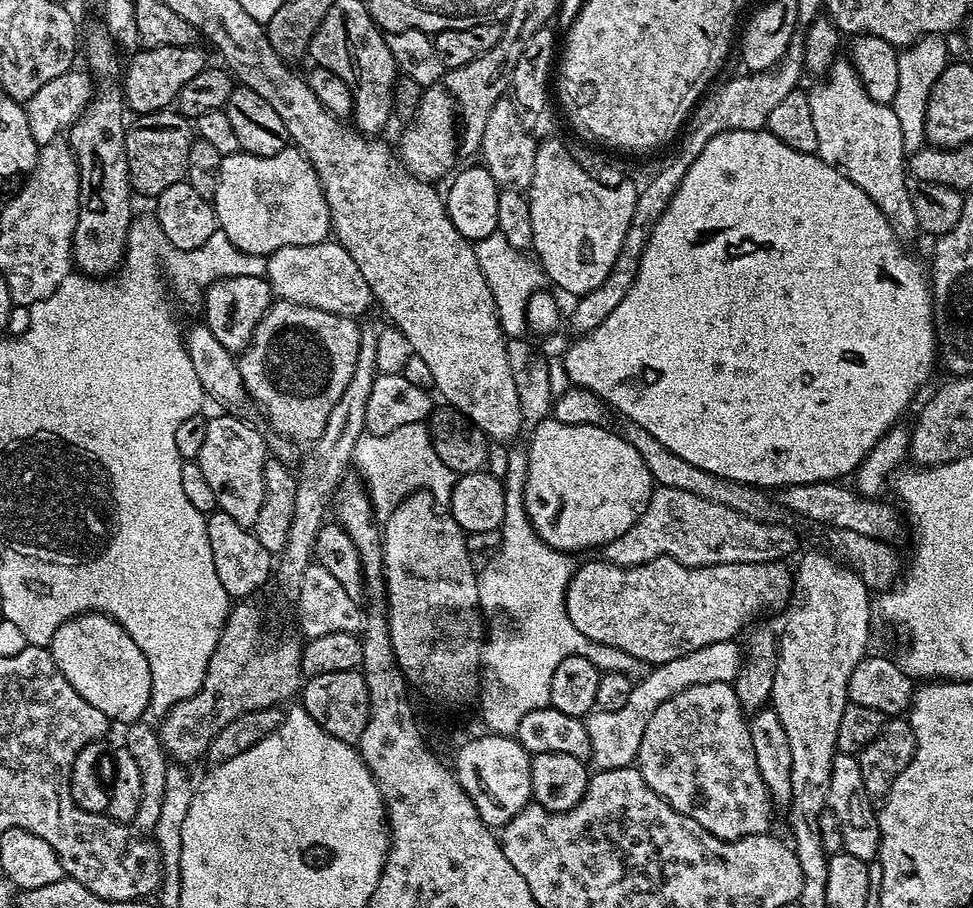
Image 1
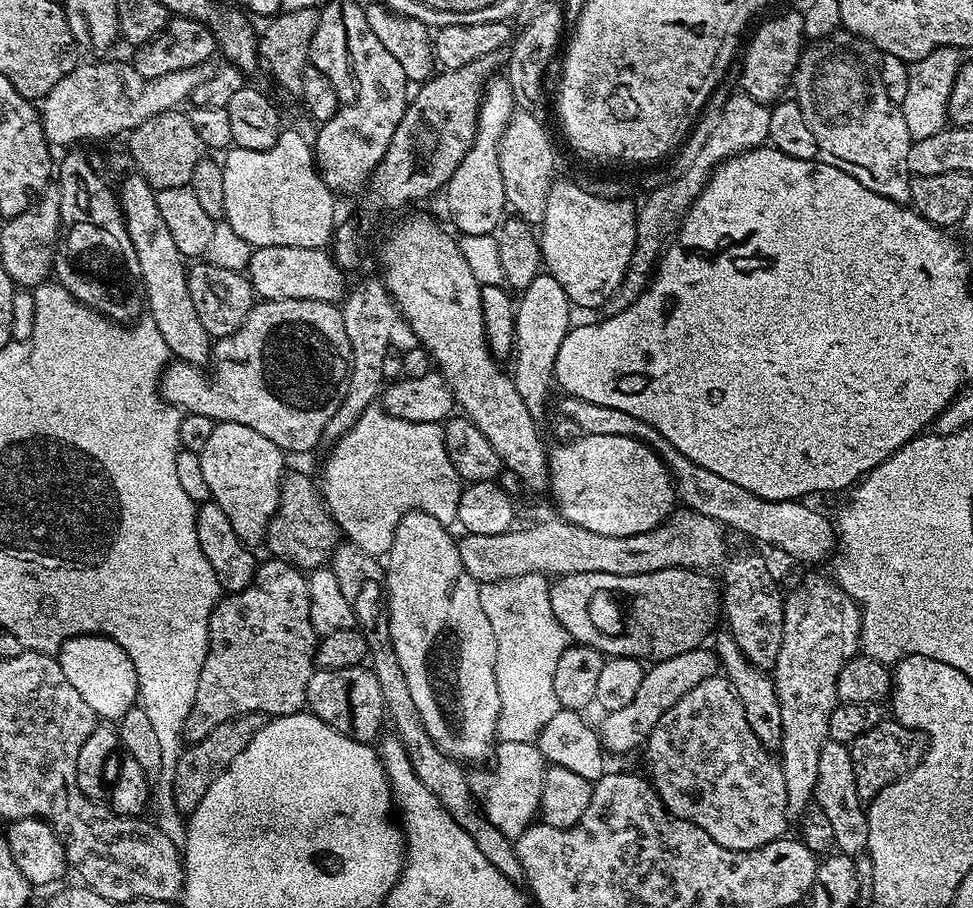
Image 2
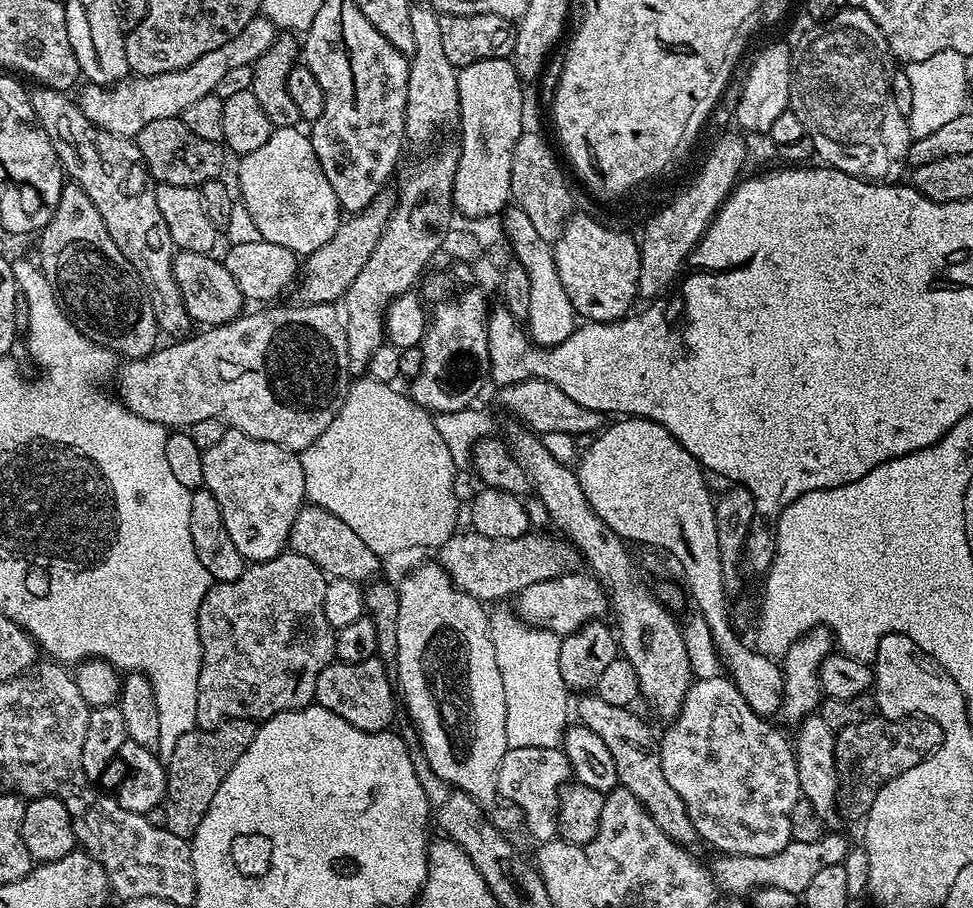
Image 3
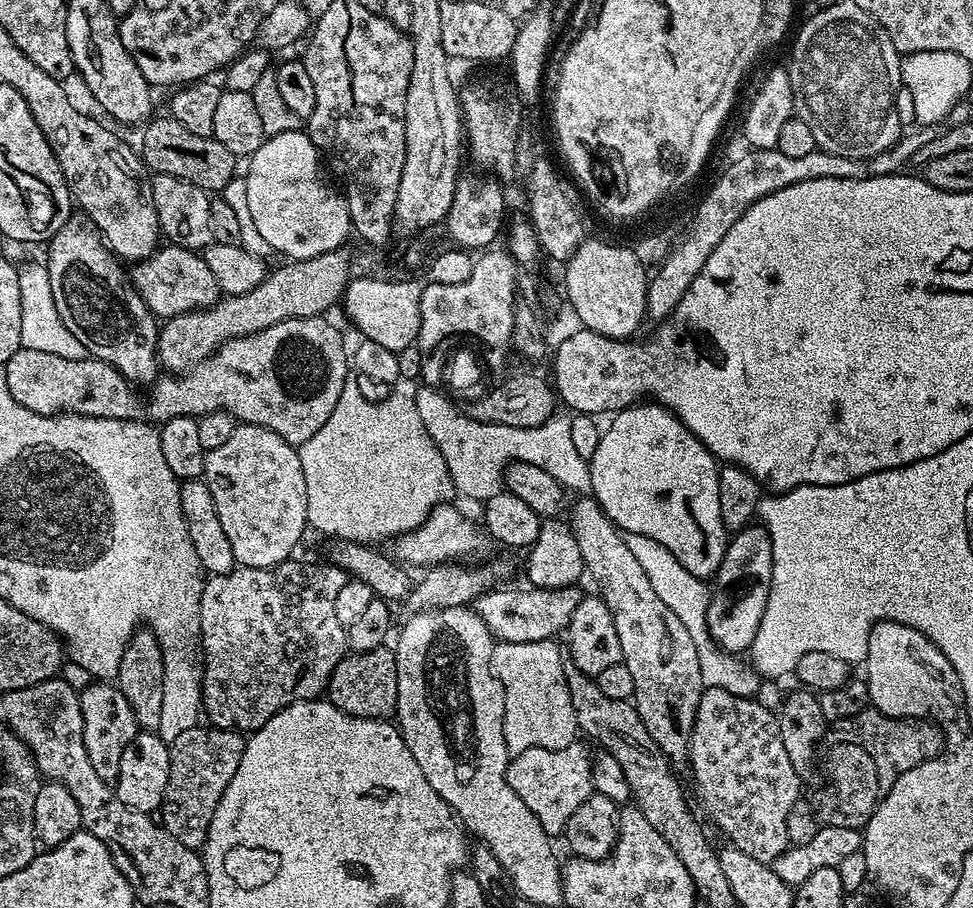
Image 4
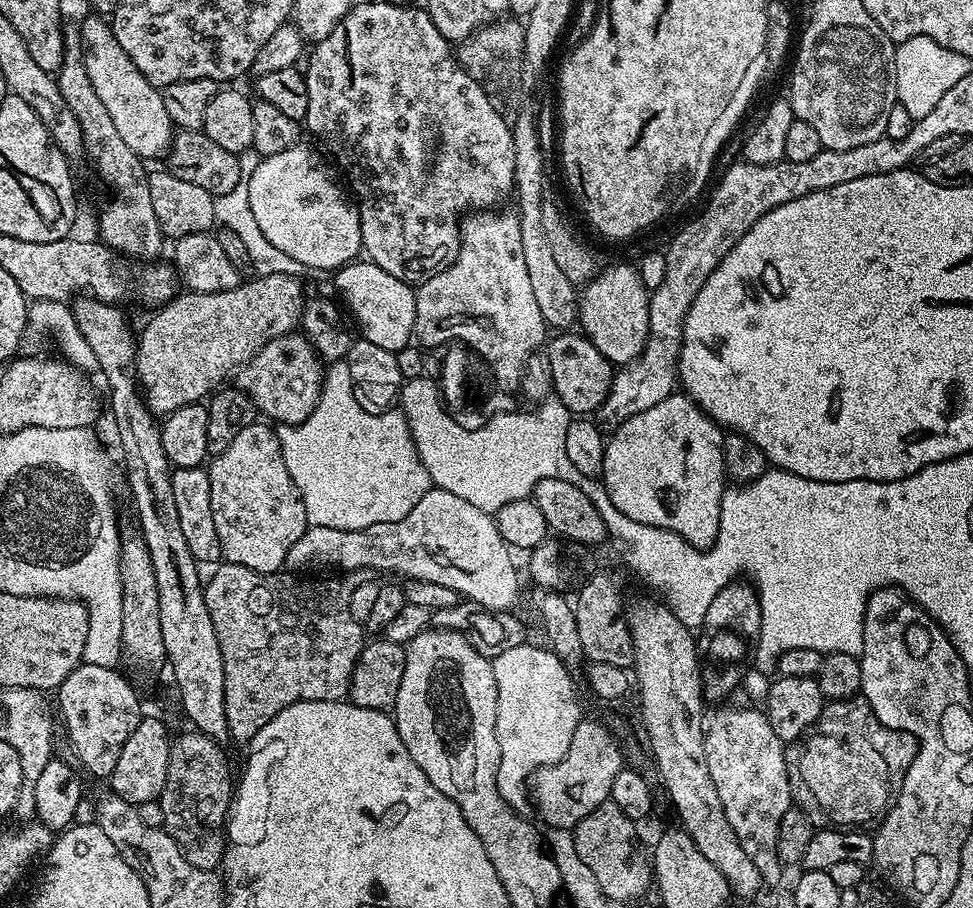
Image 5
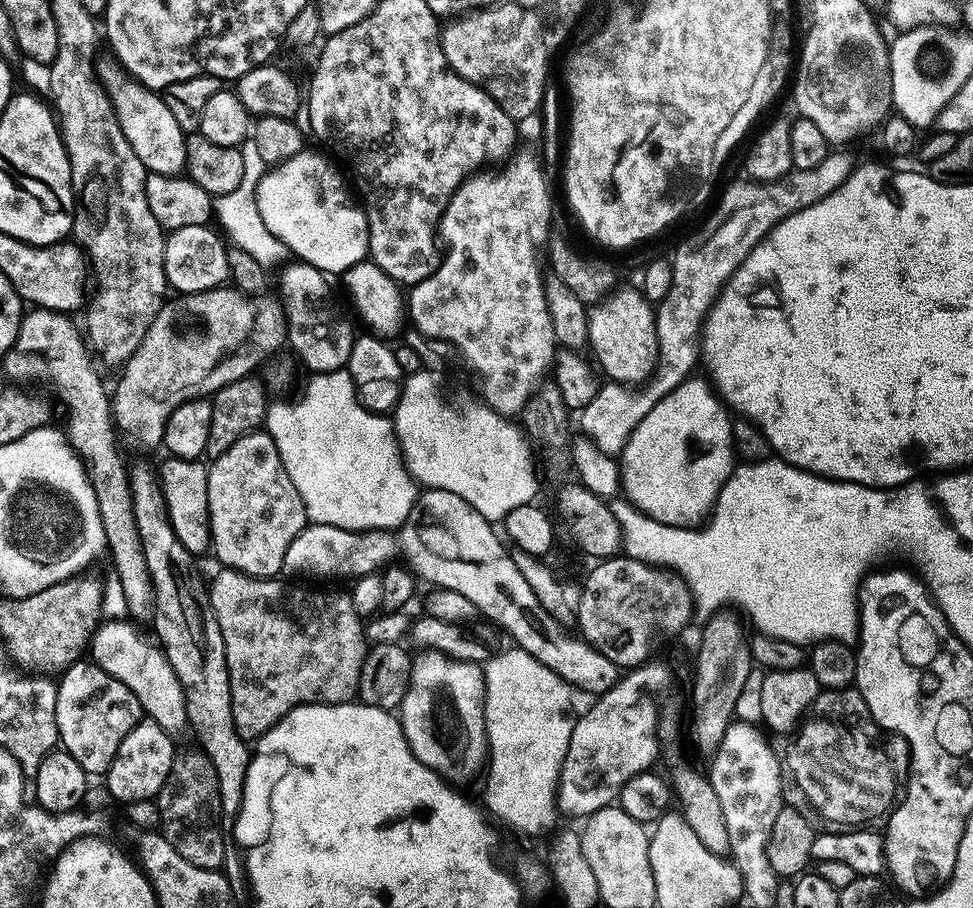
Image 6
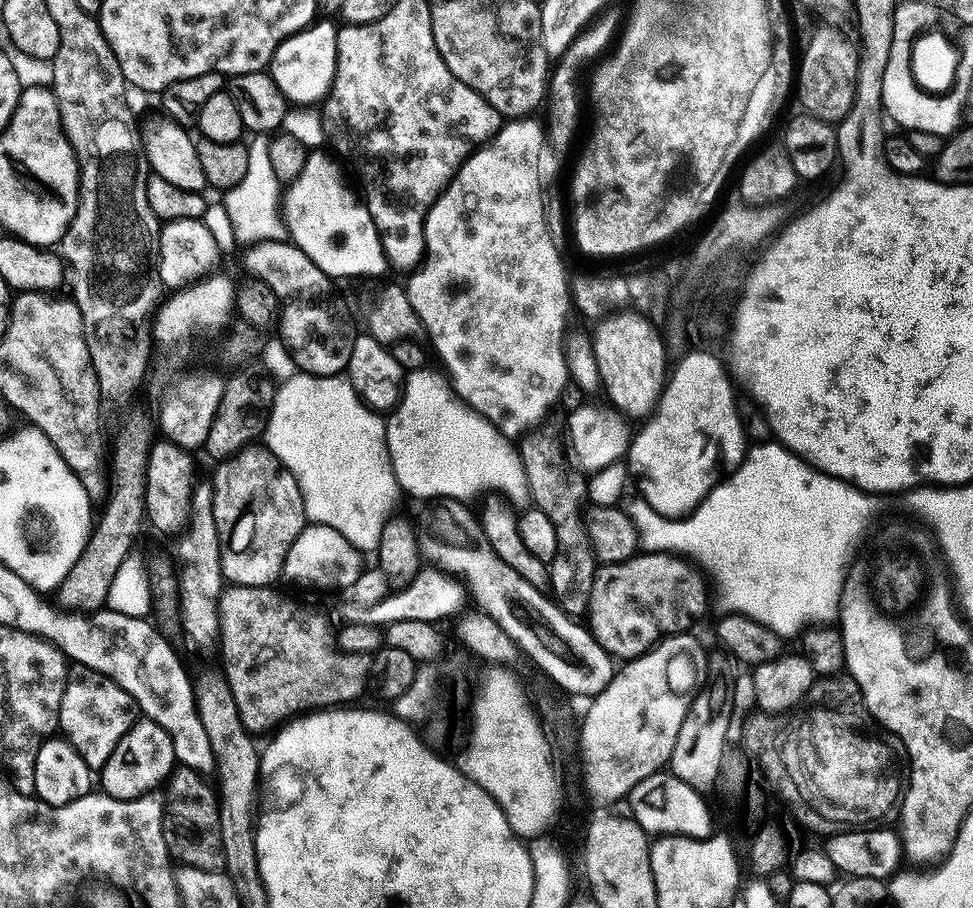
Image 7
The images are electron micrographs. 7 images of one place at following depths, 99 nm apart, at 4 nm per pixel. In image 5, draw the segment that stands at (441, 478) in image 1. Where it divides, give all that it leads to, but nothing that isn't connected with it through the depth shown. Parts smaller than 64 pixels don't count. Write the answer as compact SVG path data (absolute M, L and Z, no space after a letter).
M347 359L334 360L327 365L320 397L310 414L300 424L281 424L276 437L282 446L282 458L290 478L300 491L306 506L306 518L311 527L330 526L342 530L362 530L378 522L398 522L414 510L418 498L433 487L433 480L419 457L412 441L410 426L403 412L367 412L356 401L357 389L350 378Z

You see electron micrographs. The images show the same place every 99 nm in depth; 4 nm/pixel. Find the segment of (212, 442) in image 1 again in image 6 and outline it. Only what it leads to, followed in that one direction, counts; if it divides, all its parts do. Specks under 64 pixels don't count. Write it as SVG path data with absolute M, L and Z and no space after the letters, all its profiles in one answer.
M267 430L251 432L238 438L238 442L234 442L226 454L215 457L211 463L207 465L210 548L216 551L224 568L232 568L248 576L279 577L284 568L286 550L290 550L290 542L298 538L298 534L308 527L310 521L304 509L302 494L298 494L294 482L290 482L290 474L286 474L286 466L282 466L274 438Z

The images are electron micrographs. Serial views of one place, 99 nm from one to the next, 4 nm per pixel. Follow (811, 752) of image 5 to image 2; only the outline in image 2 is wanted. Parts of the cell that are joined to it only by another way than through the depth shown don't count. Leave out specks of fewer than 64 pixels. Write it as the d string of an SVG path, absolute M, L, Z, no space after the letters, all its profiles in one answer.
M885 718L878 722L878 726L874 726L874 730L866 730L862 738L853 742L850 751L858 794L861 801L870 802L879 792L886 790L886 786L920 765L926 751L926 737L917 728L899 724L894 718Z

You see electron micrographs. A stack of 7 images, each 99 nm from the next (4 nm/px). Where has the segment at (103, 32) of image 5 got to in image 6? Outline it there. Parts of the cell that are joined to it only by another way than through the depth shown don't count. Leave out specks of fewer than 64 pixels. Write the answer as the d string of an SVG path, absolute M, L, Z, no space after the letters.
M116 66L108 73L103 73L102 79L116 111L118 126L122 126L122 134L126 134L126 142L130 142L134 154L142 158L142 166L151 174L181 175L188 162L188 141L174 114L170 114L163 95L144 84L139 84Z

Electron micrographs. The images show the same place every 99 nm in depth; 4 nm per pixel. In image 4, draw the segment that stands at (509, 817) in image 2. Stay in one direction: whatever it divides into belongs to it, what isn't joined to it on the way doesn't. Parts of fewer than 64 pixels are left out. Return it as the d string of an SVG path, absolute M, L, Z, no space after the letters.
M577 742L562 750L531 748L515 753L509 759L508 785L510 790L514 790L514 794L518 794L518 798L522 798L522 802L526 802L526 806L530 806L530 814L534 814L534 818L538 818L538 822L542 822L542 830L546 830L549 838L559 837L564 831L566 822L570 822L570 814L574 814L574 810L578 810L578 806L582 806L582 802L586 802L586 798L593 795L592 761L590 752L587 752L582 744Z

